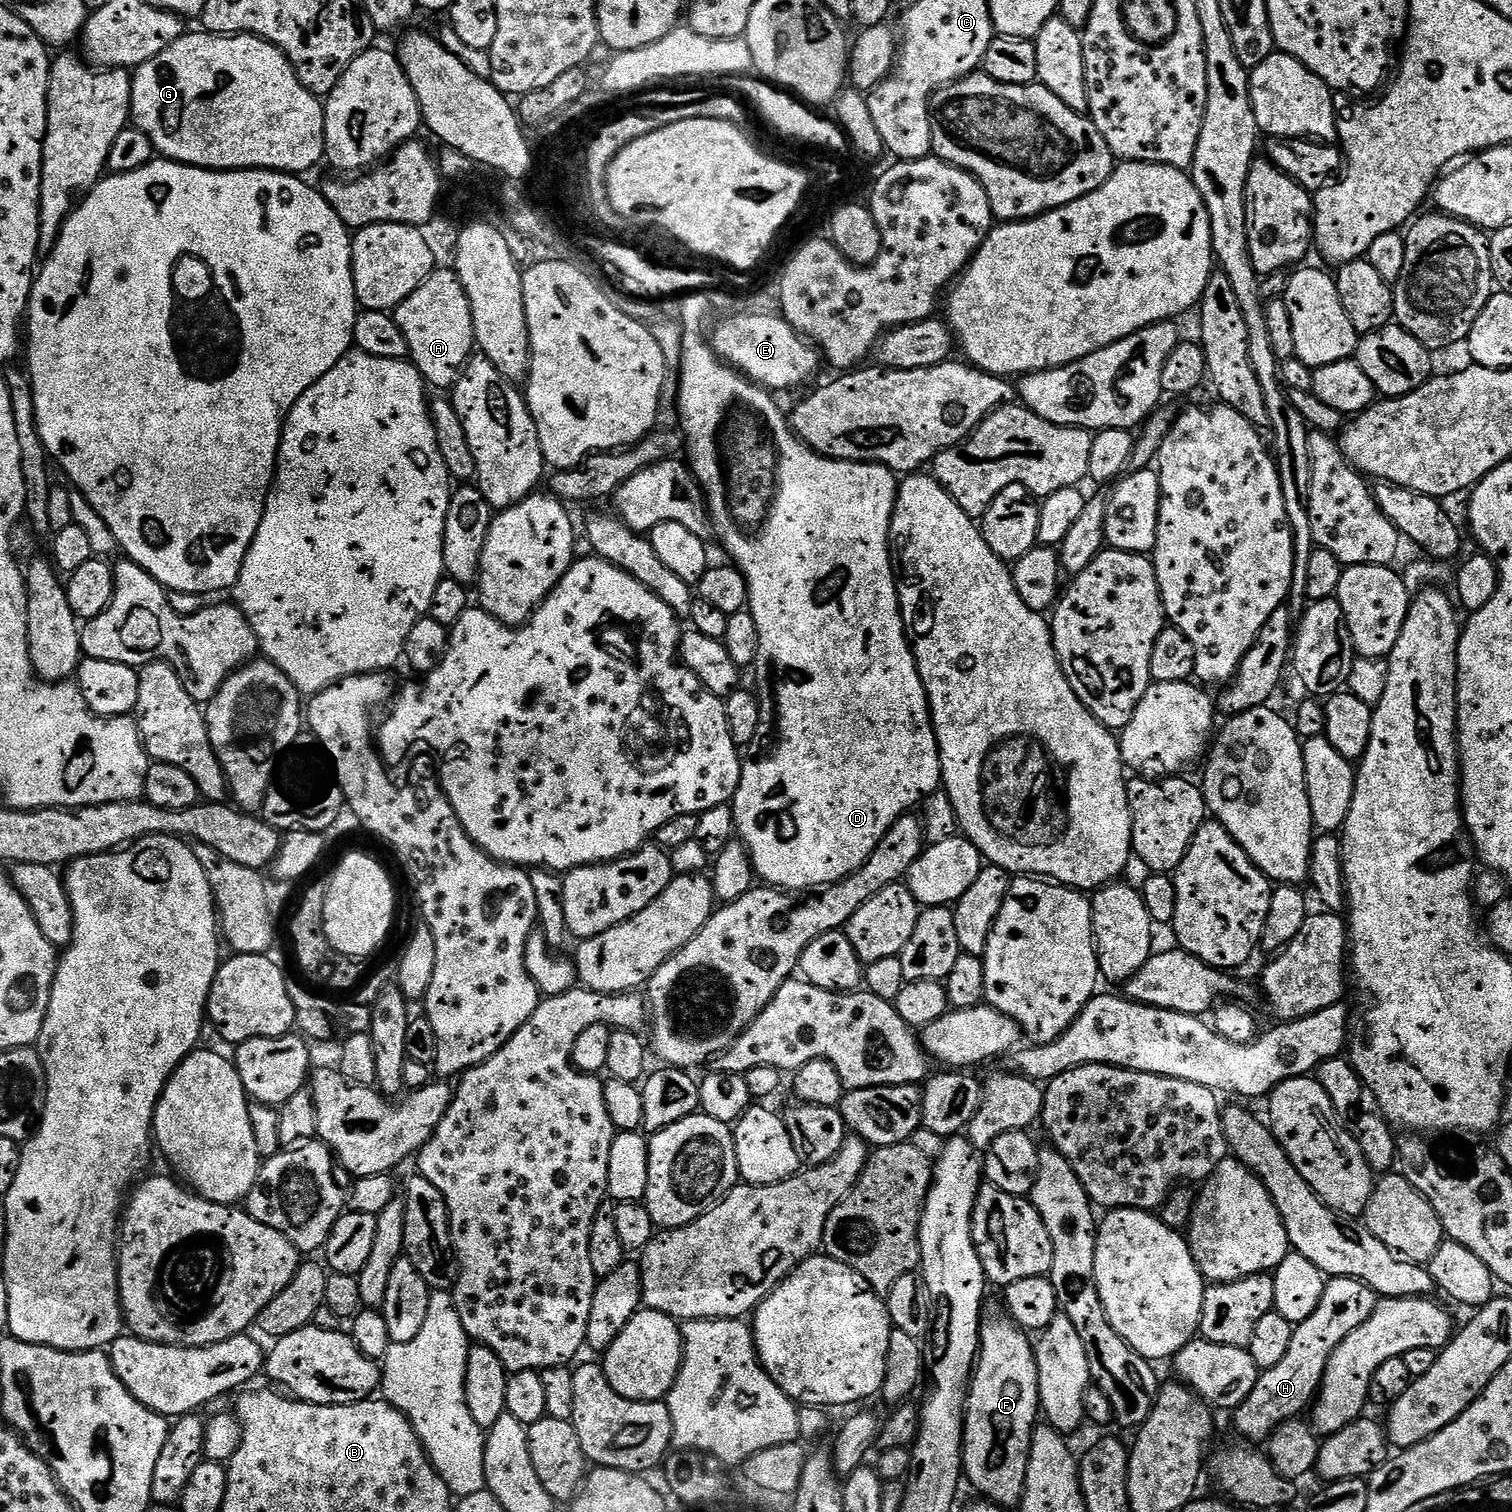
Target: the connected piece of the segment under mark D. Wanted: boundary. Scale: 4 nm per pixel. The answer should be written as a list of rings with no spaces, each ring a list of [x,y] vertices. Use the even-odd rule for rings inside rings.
[[[688,334],[683,337],[680,343],[680,359],[678,367],[680,367],[680,385],[676,388],[676,404],[680,407],[680,425],[679,431],[682,433],[683,443],[688,448],[687,463],[690,465],[692,474],[696,481],[700,483],[700,491],[704,494],[704,502],[708,510],[708,519],[712,521],[712,530],[715,539],[720,539],[722,547],[728,551],[728,556],[734,567],[744,576],[744,582],[748,587],[747,611],[751,612],[756,629],[758,630],[758,650],[756,651],[756,663],[754,671],[756,671],[756,684],[758,695],[760,698],[760,732],[754,734],[752,743],[747,745],[746,755],[743,757],[740,766],[740,781],[738,782],[738,790],[732,795],[730,807],[734,818],[736,819],[736,831],[739,839],[747,848],[750,858],[752,859],[752,871],[757,877],[760,876],[765,885],[787,890],[793,894],[804,894],[809,890],[819,890],[829,884],[836,884],[840,880],[845,880],[854,870],[858,870],[866,862],[866,858],[870,858],[870,854],[874,854],[874,846],[878,846],[878,842],[882,842],[882,838],[886,834],[886,830],[890,830],[890,826],[894,826],[894,822],[902,815],[911,813],[915,806],[923,805],[924,801],[941,787],[940,782],[940,751],[938,750],[938,742],[936,735],[932,729],[932,715],[928,709],[928,695],[922,686],[922,678],[918,674],[918,666],[916,659],[912,653],[912,645],[908,642],[908,633],[904,630],[904,619],[900,613],[900,599],[898,598],[898,590],[896,589],[896,574],[894,571],[894,557],[888,546],[888,535],[890,534],[890,522],[892,521],[892,511],[896,505],[896,494],[898,491],[898,476],[892,469],[882,466],[881,464],[863,464],[857,460],[831,460],[829,456],[822,456],[815,452],[814,449],[808,447],[799,436],[792,430],[789,417],[786,412],[776,405],[777,397],[773,395],[769,389],[762,388],[747,376],[737,372],[731,364],[724,363],[707,339],[704,340],[700,334]]]

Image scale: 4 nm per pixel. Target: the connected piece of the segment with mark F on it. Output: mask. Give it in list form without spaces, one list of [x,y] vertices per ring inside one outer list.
[[[1007,1315],[983,1317],[980,1325],[980,1352],[976,1355],[976,1366],[972,1370],[972,1381],[968,1383],[968,1400],[964,1404],[964,1466],[963,1475],[981,1492],[983,1499],[990,1504],[997,1504],[1001,1510],[1008,1510],[1016,1503],[1025,1499],[1024,1483],[1026,1482],[1026,1470],[1028,1469],[1028,1455],[1032,1449],[1032,1433],[1037,1427],[1040,1411],[1040,1391],[1038,1390],[1038,1366],[1036,1365],[1036,1350],[1033,1341],[1028,1341],[1029,1333],[1021,1328]]]

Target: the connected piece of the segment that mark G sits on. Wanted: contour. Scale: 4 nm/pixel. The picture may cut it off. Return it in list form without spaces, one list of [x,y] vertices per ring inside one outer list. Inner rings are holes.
[[[203,30],[189,31],[178,38],[178,42],[170,42],[162,54],[150,58],[131,73],[132,78],[132,114],[131,123],[155,146],[157,153],[165,160],[175,160],[178,164],[188,164],[192,168],[210,168],[213,172],[287,172],[289,174],[305,174],[319,160],[325,159],[324,154],[324,105],[321,97],[315,96],[302,82],[298,82],[298,74],[294,66],[282,54],[278,46],[261,36],[251,34],[233,34],[218,36]]]

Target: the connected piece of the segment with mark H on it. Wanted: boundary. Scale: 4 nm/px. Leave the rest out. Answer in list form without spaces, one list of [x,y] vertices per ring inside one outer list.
[[[1345,1276],[1331,1277],[1322,1290],[1318,1310],[1314,1310],[1306,1322],[1293,1327],[1290,1350],[1286,1350],[1282,1362],[1263,1369],[1254,1390],[1250,1390],[1250,1394],[1246,1394],[1246,1398],[1231,1413],[1237,1434],[1248,1440],[1264,1442],[1279,1424],[1299,1417],[1300,1411],[1309,1407],[1319,1389],[1330,1354],[1334,1354],[1334,1350],[1338,1350],[1342,1341],[1350,1338],[1350,1334],[1354,1334],[1354,1330],[1358,1330],[1366,1318],[1370,1318],[1376,1309],[1377,1299],[1376,1292],[1361,1280]]]

